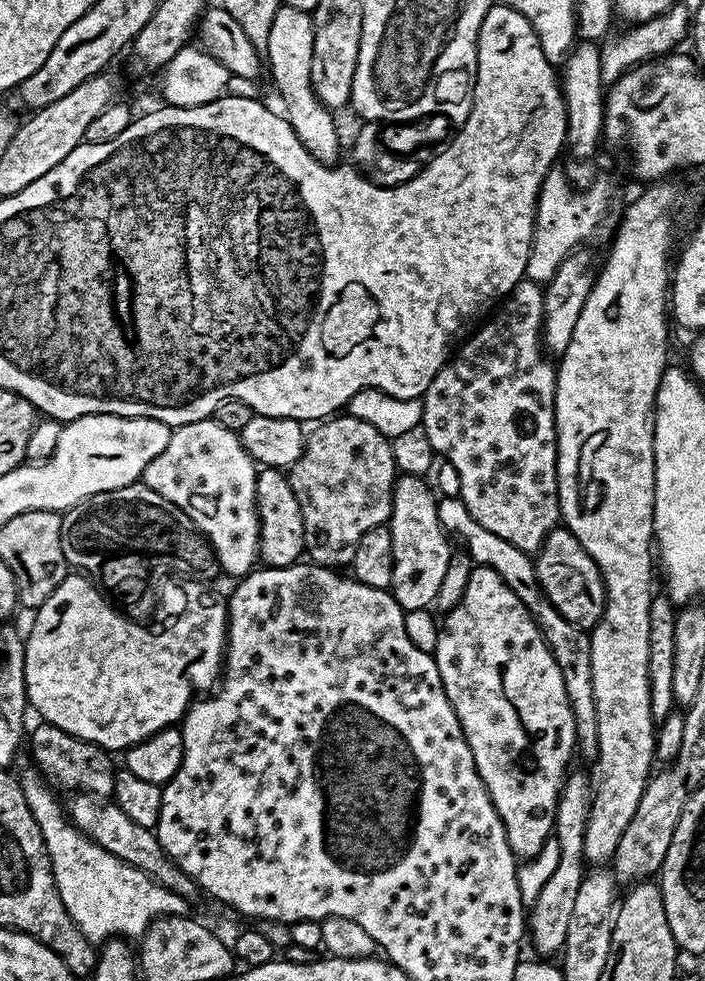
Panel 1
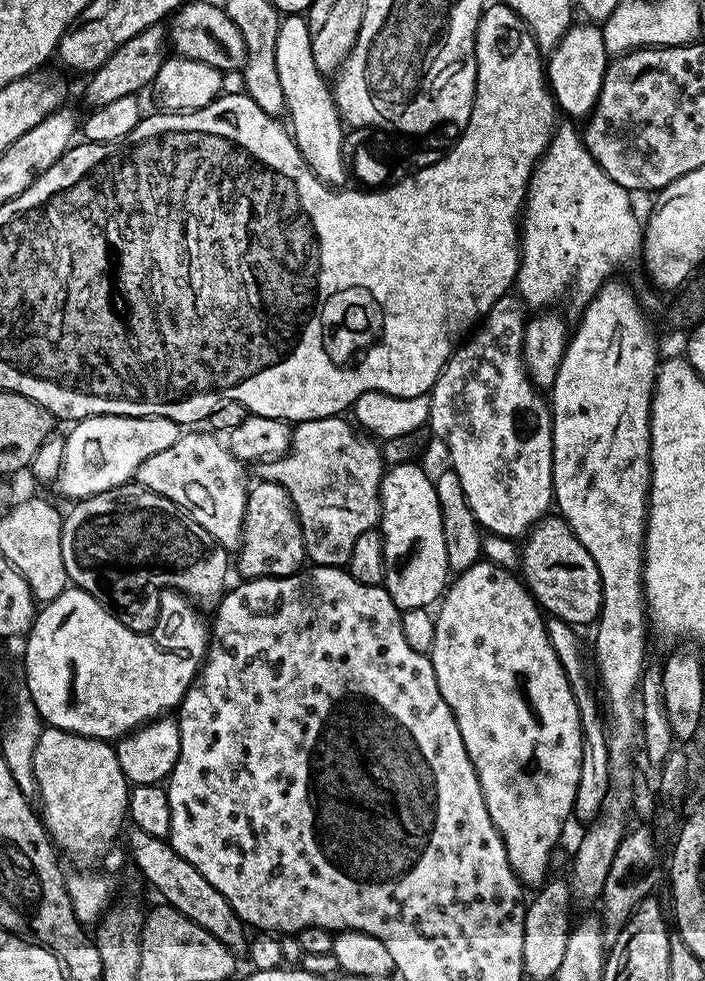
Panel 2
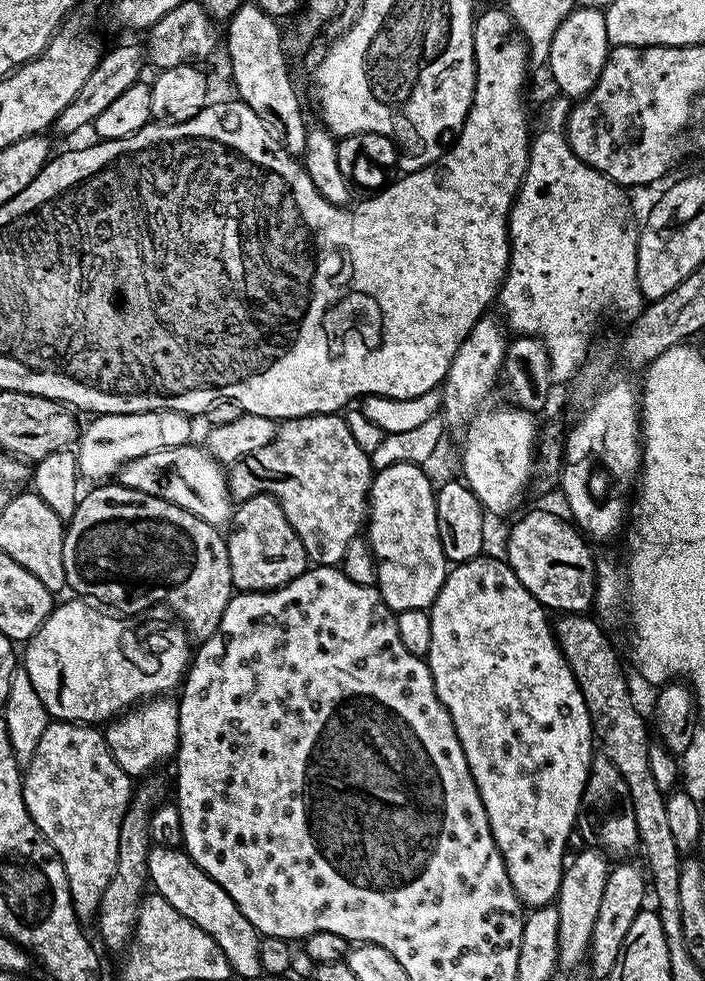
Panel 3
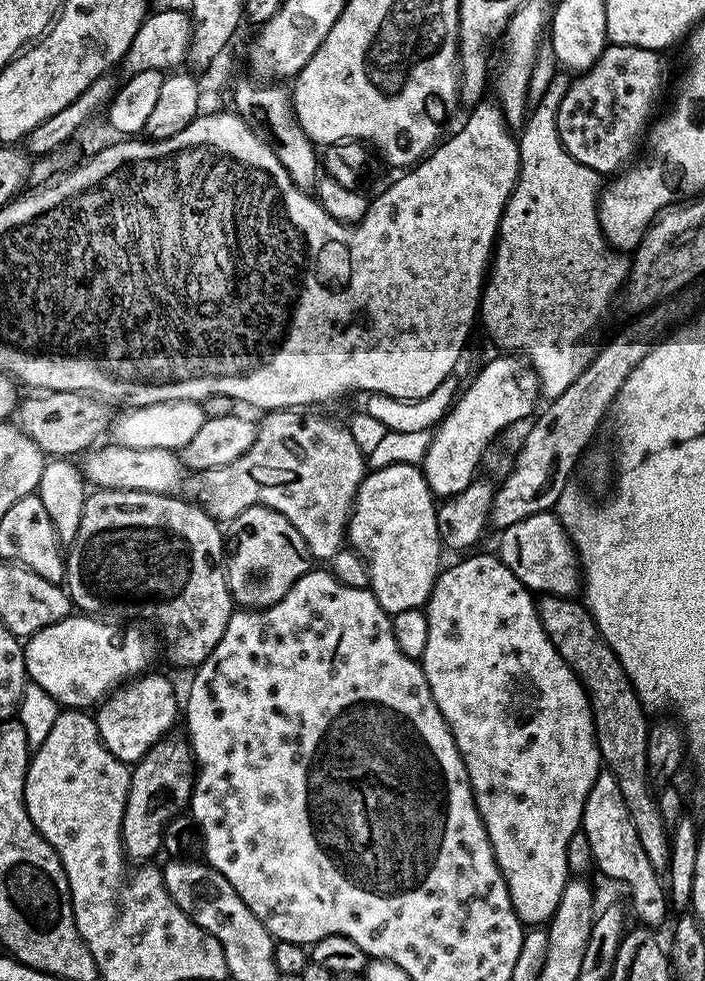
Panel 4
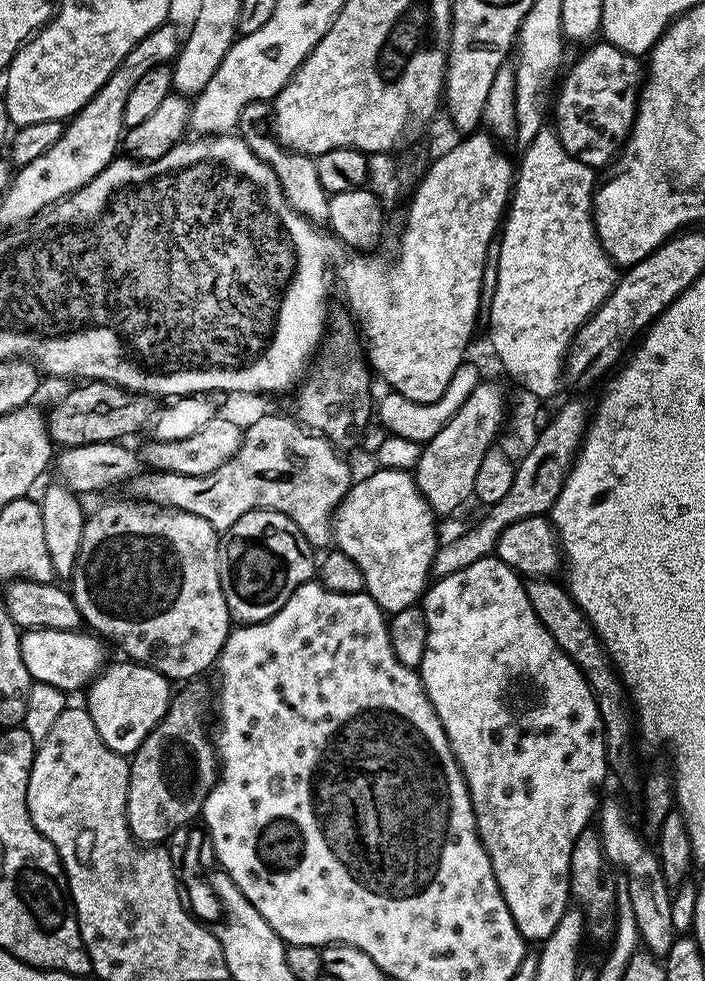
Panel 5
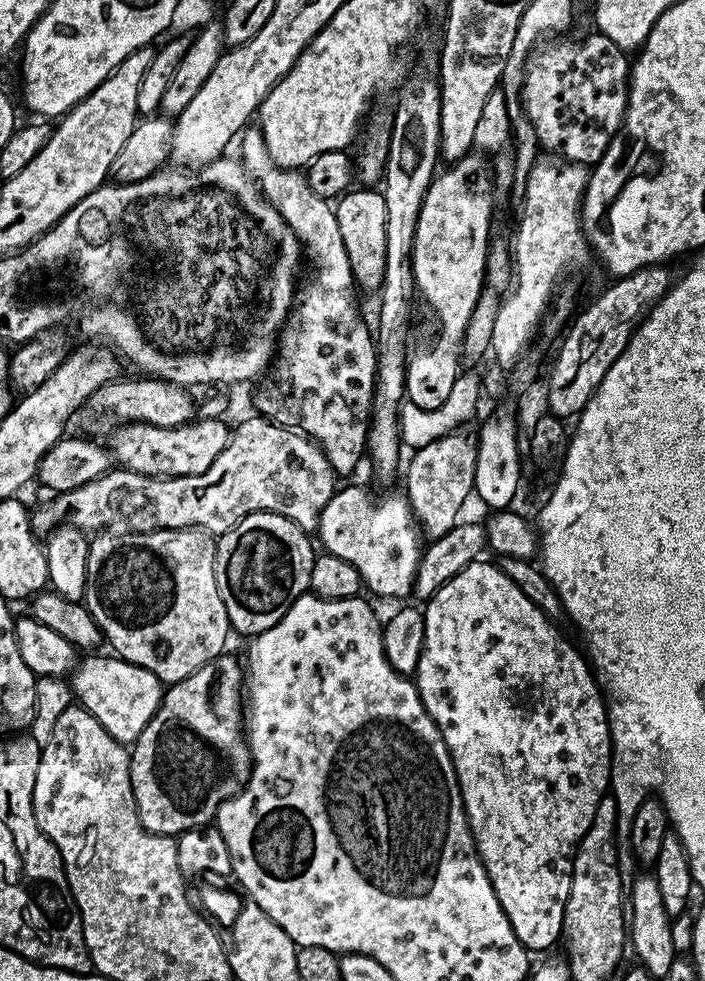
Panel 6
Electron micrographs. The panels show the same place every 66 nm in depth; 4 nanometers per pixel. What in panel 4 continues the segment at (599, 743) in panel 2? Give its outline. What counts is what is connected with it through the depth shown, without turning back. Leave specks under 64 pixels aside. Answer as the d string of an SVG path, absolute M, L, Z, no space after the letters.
M601 770L598 778L594 778L594 786L590 786L590 794L586 796L580 826L586 834L586 842L590 842L593 865L597 869L600 867L612 880L624 880L628 896L632 899L631 915L633 912L644 926L662 923L670 915L666 884L661 873L650 866L650 858L646 858L646 850L642 850L642 842L638 842L638 830L634 830L634 822L630 822L626 798L622 798L622 789L612 772Z

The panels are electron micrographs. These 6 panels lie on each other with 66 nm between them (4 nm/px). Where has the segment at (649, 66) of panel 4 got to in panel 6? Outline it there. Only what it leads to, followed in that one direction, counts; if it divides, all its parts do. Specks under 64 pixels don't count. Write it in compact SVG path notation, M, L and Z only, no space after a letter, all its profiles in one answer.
M599 34L580 41L562 39L566 38L557 39L557 44L541 43L525 61L521 102L545 153L557 152L557 157L573 164L595 166L624 122L630 56Z

